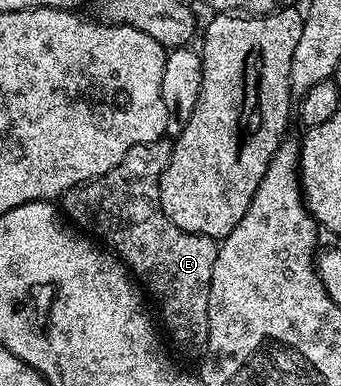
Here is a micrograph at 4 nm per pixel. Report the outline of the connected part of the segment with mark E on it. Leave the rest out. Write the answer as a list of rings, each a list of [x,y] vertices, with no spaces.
[[[164,136],[149,144],[137,144],[129,148],[121,164],[117,164],[117,168],[105,172],[105,176],[95,178],[92,182],[82,182],[80,186],[66,190],[61,196],[61,210],[80,231],[94,236],[100,243],[110,247],[115,257],[134,275],[138,285],[146,291],[149,298],[151,293],[152,300],[159,305],[165,334],[167,329],[166,337],[171,337],[183,350],[202,351],[207,345],[209,284],[213,280],[213,264],[217,260],[219,242],[209,236],[190,234],[177,228],[177,224],[173,224],[173,220],[165,216],[165,212],[158,204],[157,194],[153,188],[158,187],[161,176],[169,164],[172,145],[172,139]]]

